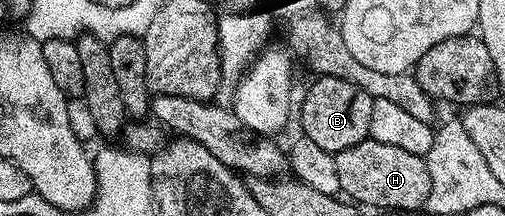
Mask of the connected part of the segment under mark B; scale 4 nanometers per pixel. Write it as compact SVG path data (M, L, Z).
M316 76L314 80L303 97L303 106L297 109L297 121L299 117L303 124L302 136L334 154L368 140L371 136L369 123L373 120L375 98L361 91L361 87L353 87L353 83L345 83L345 79Z

